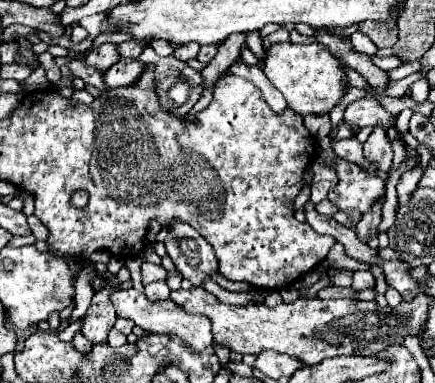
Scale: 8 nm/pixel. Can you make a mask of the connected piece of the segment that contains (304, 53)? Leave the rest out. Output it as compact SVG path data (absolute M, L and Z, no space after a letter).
M275 43L265 51L263 57L263 73L283 93L287 107L299 111L303 117L311 113L329 113L335 103L347 93L347 87L343 85L345 73L339 65L341 61L319 43Z

